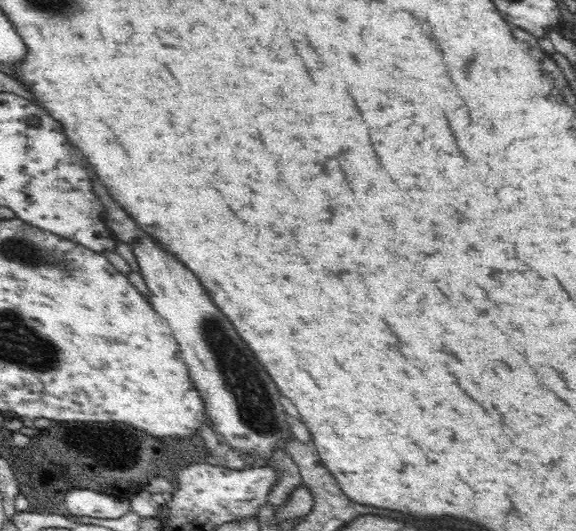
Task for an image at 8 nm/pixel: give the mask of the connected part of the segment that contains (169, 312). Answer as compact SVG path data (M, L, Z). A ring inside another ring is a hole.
M146 234L132 242L131 246L150 290L152 308L172 329L180 356L190 368L190 376L206 402L206 412L212 416L216 432L224 434L224 440L232 444L230 448L254 456L260 454L266 460L272 450L278 448L278 440L284 438L286 442L291 439L276 384L262 370L260 362L236 330L230 332L232 324L224 318L224 314L220 314L212 298L204 294L204 286L196 282L196 276L188 274L186 266L180 266L172 254L164 254L164 250L160 250L160 246L156 246L156 242L152 242ZM216 396L232 404L216 404Z

